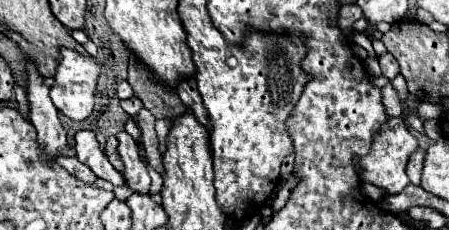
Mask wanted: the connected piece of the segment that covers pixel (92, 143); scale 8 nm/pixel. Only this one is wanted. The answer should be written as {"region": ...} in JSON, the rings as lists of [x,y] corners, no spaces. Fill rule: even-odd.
{"region":[[[78,131],[76,133],[76,157],[78,161],[82,161],[84,165],[88,165],[96,177],[110,181],[112,185],[122,185],[124,179],[120,177],[120,173],[110,165],[108,157],[102,153],[96,137],[92,131]]]}

